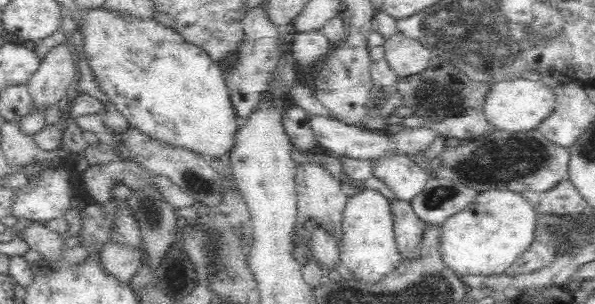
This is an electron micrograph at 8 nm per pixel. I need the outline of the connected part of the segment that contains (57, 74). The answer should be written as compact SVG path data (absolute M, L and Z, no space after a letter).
M65 42L52 48L47 57L41 61L37 72L27 82L26 88L31 104L28 106L28 112L22 118L16 120L18 130L22 131L24 135L33 135L42 130L46 126L46 120L44 119L46 108L58 105L60 100L67 98L66 91L72 83L75 72L75 64L69 50L70 47L67 47Z

